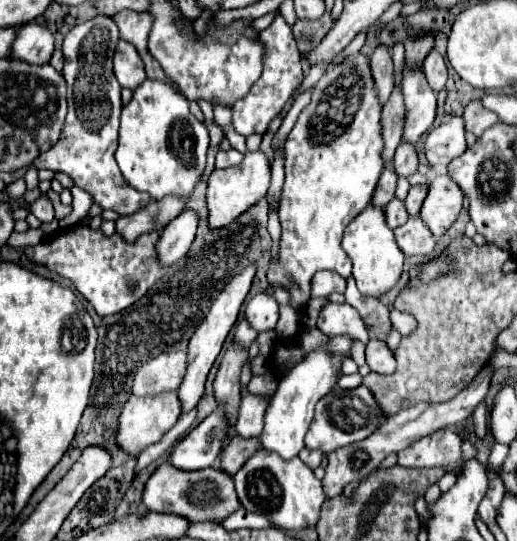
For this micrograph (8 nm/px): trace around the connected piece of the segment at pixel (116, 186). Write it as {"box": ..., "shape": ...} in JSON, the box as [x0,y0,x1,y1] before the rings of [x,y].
{"box":[33,16,151,216],"shape":[[[95,16],[83,24],[73,26],[63,40],[65,68],[63,76],[67,80],[67,102],[69,114],[61,140],[47,152],[39,154],[33,162],[37,168],[47,168],[53,172],[65,172],[75,180],[75,186],[87,190],[97,204],[105,210],[115,210],[121,216],[133,214],[135,210],[147,206],[151,196],[147,192],[137,192],[131,188],[117,162],[115,146],[121,116],[121,86],[113,74],[111,54],[115,52],[119,40],[119,30],[115,22],[107,16]]]}

